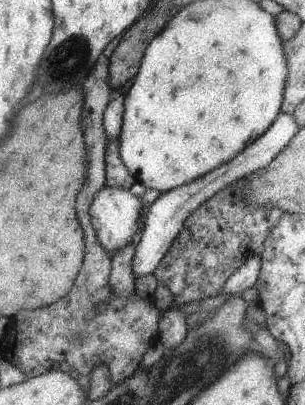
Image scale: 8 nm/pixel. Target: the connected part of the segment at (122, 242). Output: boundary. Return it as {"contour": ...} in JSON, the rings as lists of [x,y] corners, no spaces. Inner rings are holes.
{"contour":[[[107,186],[95,197],[91,218],[102,245],[112,257],[135,240],[141,208],[140,196],[117,187]]]}

